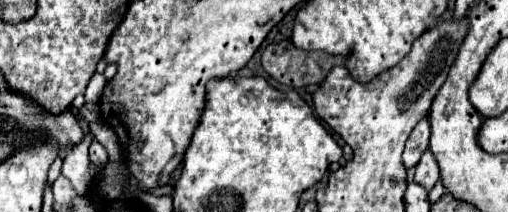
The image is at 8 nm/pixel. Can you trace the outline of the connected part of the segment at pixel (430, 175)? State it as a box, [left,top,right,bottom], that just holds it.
[414,151,440,191]

